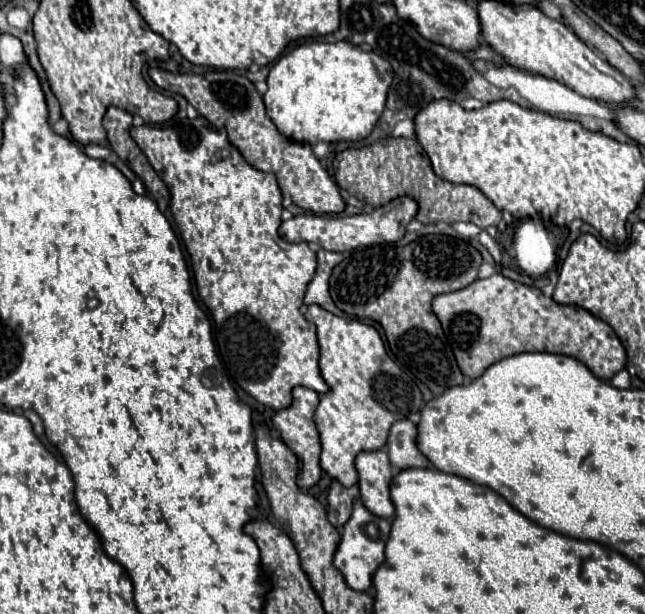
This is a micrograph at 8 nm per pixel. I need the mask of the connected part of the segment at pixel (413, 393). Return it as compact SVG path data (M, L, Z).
M310 305L306 311L306 319L316 325L318 331L318 343L320 343L320 373L324 381L330 385L330 391L320 399L320 405L314 413L320 439L322 439L322 455L320 465L322 469L340 481L346 487L352 487L358 483L358 471L354 467L354 459L362 451L378 451L386 447L386 437L390 433L390 425L394 421L402 421L412 413L420 413L424 401L420 389L414 385L414 381L386 355L384 343L380 339L380 333L364 325L356 319L346 319L328 313L320 305Z

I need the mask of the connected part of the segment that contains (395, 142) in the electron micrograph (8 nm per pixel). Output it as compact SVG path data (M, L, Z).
M386 137L368 147L346 149L336 155L334 163L338 163L334 179L340 185L340 189L346 189L350 195L358 197L360 201L372 207L382 207L396 197L408 195L414 197L420 205L416 215L420 223L470 221L480 229L486 229L502 221L502 213L480 189L472 185L454 185L454 183L446 185L444 179L440 179L432 171L430 159L426 157L426 153L422 151L416 139Z

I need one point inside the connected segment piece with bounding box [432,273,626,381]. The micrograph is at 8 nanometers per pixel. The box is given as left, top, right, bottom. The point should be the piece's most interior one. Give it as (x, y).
(494, 318)

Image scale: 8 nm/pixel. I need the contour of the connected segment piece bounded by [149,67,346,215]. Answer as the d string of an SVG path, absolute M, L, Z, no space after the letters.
M158 67L150 68L149 75L160 89L180 93L212 125L226 129L230 143L242 153L242 157L254 169L264 173L274 173L278 177L282 193L290 195L298 207L318 215L342 213L346 209L338 185L320 165L318 157L312 153L310 143L292 141L276 129L272 119L266 115L262 95L256 91L250 79L236 75L232 71L206 71L204 75L196 73L172 75L171 72Z

